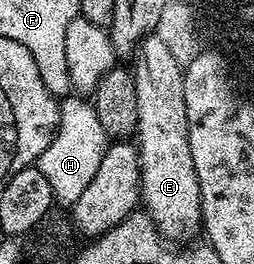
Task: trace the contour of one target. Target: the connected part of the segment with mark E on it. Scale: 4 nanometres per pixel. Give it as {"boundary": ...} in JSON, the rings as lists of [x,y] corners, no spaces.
{"boundary":[[[154,33],[141,40],[135,52],[135,64],[132,68],[133,80],[137,86],[139,101],[139,121],[135,132],[135,146],[141,153],[141,203],[149,220],[155,224],[162,239],[173,245],[185,245],[193,234],[202,230],[201,190],[195,173],[195,161],[191,161],[189,144],[189,126],[187,125],[187,101],[183,97],[185,72],[183,64],[175,60],[174,54],[163,45],[163,41]]]}

